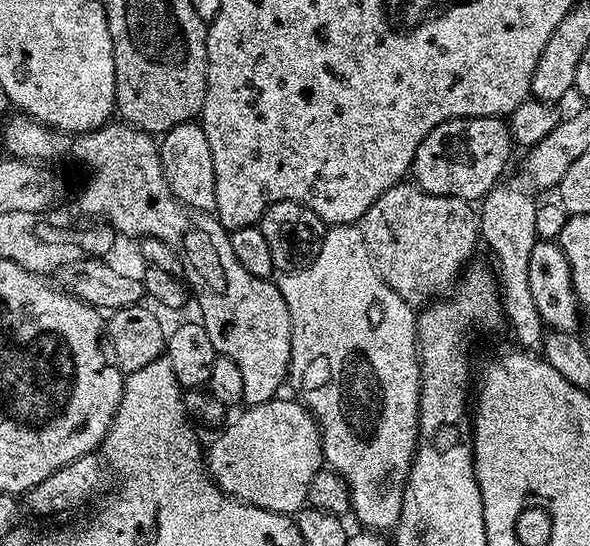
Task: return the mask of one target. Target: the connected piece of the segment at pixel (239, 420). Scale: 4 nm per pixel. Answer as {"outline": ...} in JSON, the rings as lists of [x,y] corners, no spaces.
{"outline":[[[284,397],[248,406],[232,423],[229,421],[212,447],[207,447],[206,469],[225,494],[266,511],[292,516],[305,507],[310,483],[326,463],[320,423],[303,402]]]}

